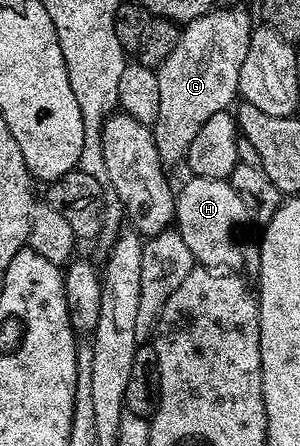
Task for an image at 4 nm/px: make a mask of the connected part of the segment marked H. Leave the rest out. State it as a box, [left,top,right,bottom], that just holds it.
[175,176,247,271]

